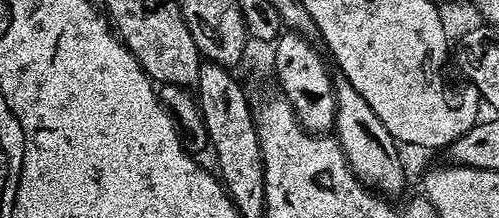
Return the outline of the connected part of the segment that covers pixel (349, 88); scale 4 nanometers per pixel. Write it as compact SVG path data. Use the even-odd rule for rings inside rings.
M342 78L335 80L335 127L333 135L339 141L341 150L347 159L347 165L350 166L351 172L357 179L376 193L387 198L395 198L395 195L403 188L403 164L399 161L400 145L395 137L389 134L389 130L383 125L381 118L377 118L377 114L373 114L369 102L365 102L365 98L361 98L361 94L357 94L357 90L353 90L353 86Z

